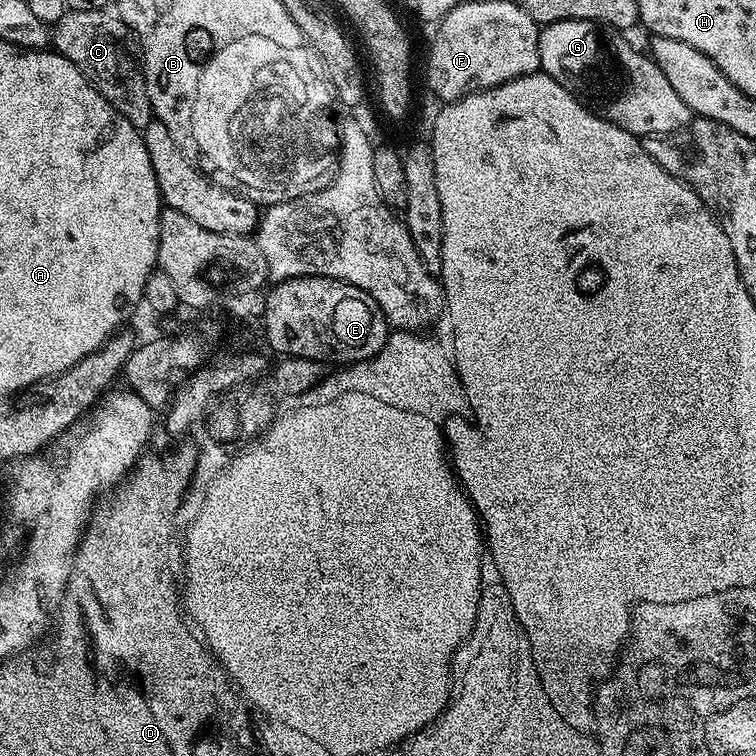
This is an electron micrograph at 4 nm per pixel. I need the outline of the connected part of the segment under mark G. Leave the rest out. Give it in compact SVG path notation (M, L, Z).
M594 20L545 24L538 36L536 59L540 62L540 71L554 78L554 82L561 84L591 112L618 122L632 136L664 138L679 128L687 128L694 113L678 98L651 55L644 53L643 56L624 36L627 35L616 30L601 30Z

